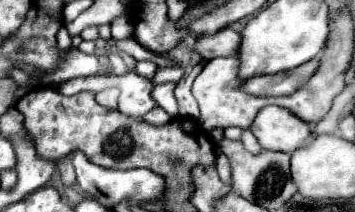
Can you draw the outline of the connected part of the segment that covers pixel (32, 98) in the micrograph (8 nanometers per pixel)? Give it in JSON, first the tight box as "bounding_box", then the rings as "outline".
{"bounding_box":[16,86,214,184],"outline":[[[50,86],[30,90],[16,102],[16,108],[26,118],[26,128],[34,134],[36,150],[44,158],[61,158],[73,150],[82,150],[90,162],[102,168],[148,168],[152,172],[170,178],[168,184],[180,184],[176,180],[188,180],[186,168],[194,164],[214,164],[214,144],[208,134],[192,120],[172,120],[162,128],[138,122],[120,110],[110,110],[94,100],[92,92],[78,92],[74,96],[62,96]]]}

